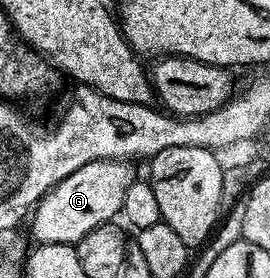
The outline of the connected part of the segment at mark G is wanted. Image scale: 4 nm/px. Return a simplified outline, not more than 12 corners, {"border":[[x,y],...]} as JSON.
{"border":[[128,160],[67,174],[31,213],[37,244],[76,244],[121,216]]}

